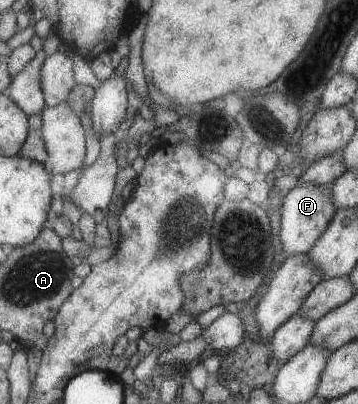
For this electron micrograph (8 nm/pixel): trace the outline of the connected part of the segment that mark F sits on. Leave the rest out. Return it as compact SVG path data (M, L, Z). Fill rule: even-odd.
M297 183L292 189L289 189L279 208L277 236L285 256L299 256L299 254L309 252L312 244L315 244L315 240L319 238L319 234L324 228L327 228L335 211L335 206L331 204L331 196L329 196L329 185L317 186L315 184L313 186L313 184Z

